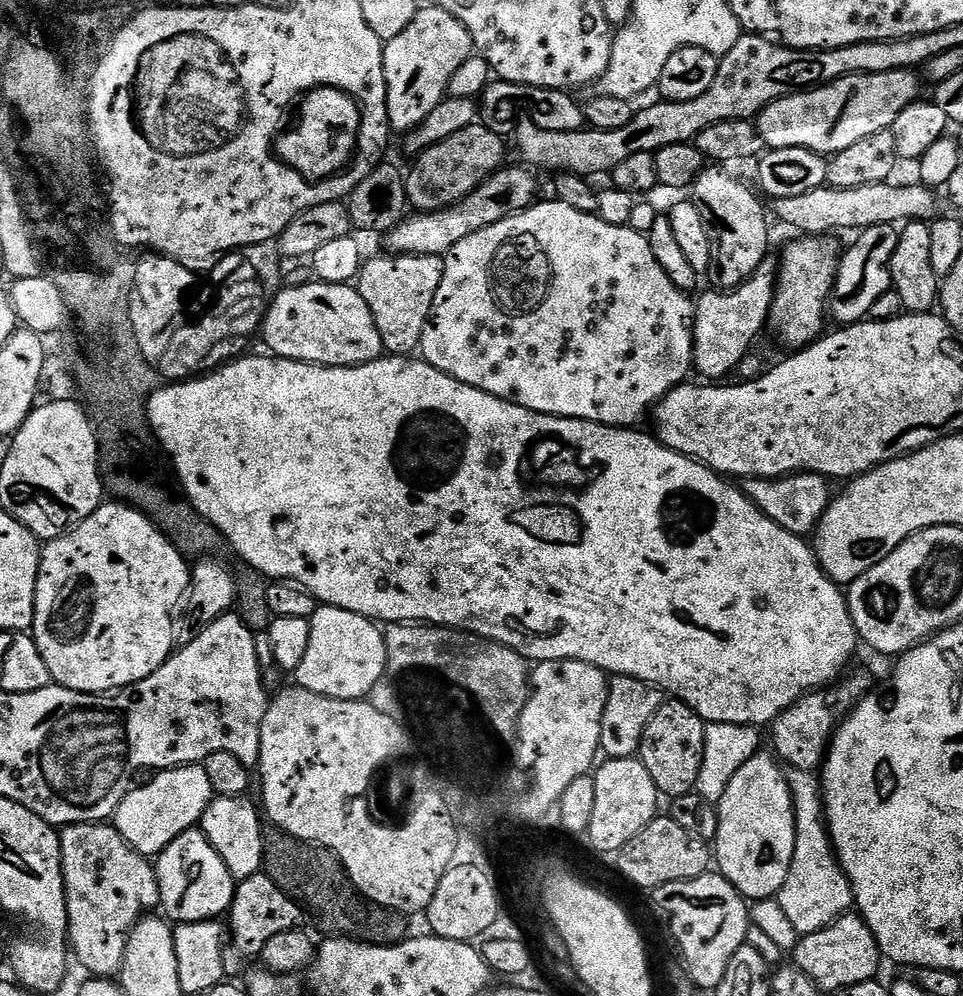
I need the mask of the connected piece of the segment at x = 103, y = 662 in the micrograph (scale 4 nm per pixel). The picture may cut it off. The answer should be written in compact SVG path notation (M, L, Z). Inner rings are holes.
M104 502L90 518L77 524L71 532L65 532L57 540L49 540L43 545L40 554L40 573L36 583L34 598L34 622L30 635L36 641L38 654L42 654L42 662L46 662L46 670L50 670L52 683L60 684L70 690L78 690L86 694L111 694L131 684L142 682L154 674L168 660L174 651L174 617L181 607L190 583L190 564L186 557L168 541L167 536L137 508L129 508L123 502Z

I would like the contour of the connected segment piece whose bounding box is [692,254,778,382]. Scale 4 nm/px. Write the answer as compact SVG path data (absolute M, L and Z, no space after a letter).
M769 254L754 270L745 284L727 290L704 292L694 300L694 319L692 322L692 366L705 376L705 381L720 382L723 376L737 371L740 363L753 351L752 343L766 328L772 299L776 293L776 269L778 260Z

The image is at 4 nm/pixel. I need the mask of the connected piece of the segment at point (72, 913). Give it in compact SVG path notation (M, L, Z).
M107 823L70 824L61 827L60 866L64 879L64 897L68 926L66 940L71 955L88 971L92 978L112 978L119 973L124 963L124 951L128 948L128 933L136 921L151 913L160 903L160 891L156 881L156 869L145 857L138 855Z

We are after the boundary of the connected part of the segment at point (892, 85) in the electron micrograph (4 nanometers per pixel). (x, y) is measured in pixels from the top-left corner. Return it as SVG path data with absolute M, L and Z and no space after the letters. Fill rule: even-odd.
M912 70L899 72L858 72L843 76L833 84L821 84L818 88L809 88L806 92L795 92L792 96L783 96L770 102L755 117L754 123L762 138L765 149L773 148L805 148L816 152L819 156L831 158L837 152L847 150L862 138L870 138L870 134L878 134L878 130L892 127L894 118L906 110L914 101L921 99L920 80Z

